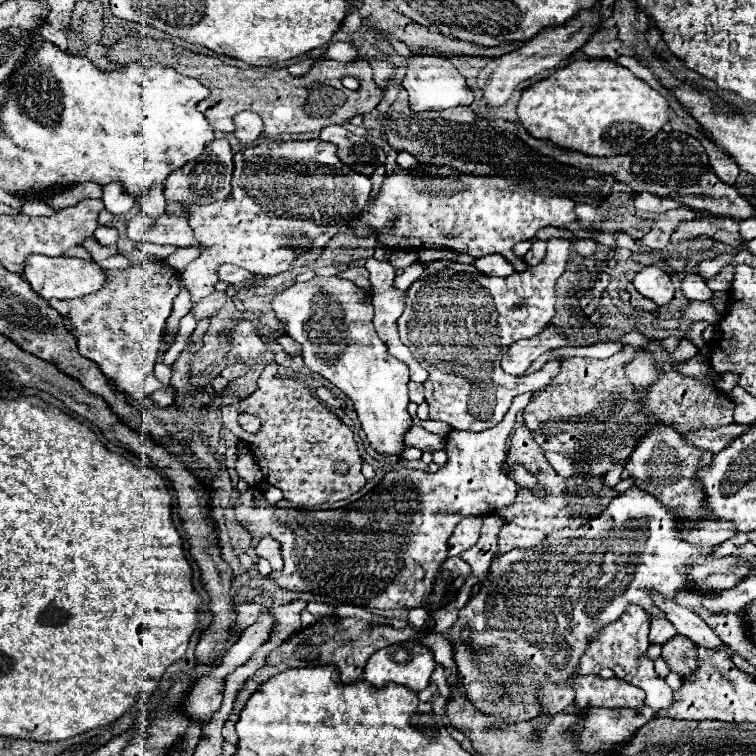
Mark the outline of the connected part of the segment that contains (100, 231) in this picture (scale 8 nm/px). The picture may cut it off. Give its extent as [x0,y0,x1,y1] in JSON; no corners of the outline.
[94,227,118,245]

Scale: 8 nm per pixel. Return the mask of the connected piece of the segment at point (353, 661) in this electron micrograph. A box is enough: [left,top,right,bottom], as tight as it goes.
[222,617,456,747]

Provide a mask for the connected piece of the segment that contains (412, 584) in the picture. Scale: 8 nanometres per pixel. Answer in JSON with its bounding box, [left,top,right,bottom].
[236,393,532,609]

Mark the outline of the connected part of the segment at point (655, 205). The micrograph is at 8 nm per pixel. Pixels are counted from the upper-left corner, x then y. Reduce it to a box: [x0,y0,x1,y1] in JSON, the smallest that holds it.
[634,191,678,213]

